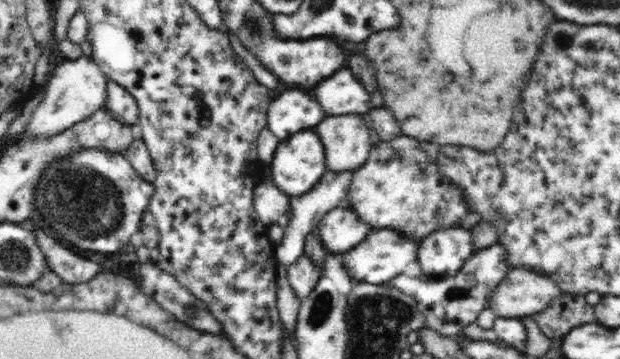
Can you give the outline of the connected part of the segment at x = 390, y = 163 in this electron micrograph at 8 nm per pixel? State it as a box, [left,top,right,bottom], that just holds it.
[343,136,471,241]

